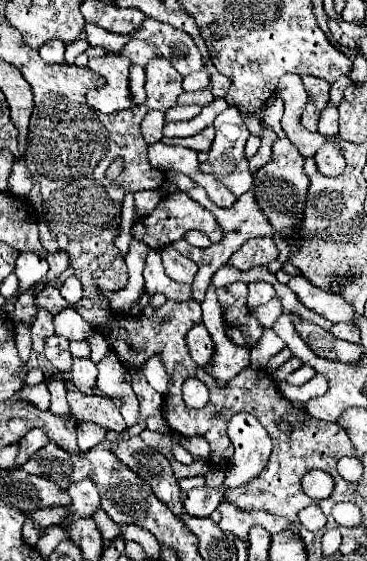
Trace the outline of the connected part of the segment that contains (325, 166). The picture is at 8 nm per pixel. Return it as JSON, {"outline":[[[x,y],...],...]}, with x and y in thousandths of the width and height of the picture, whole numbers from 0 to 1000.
{"outline":[[[880,258],[864,276],[858,276],[858,287],[864,287],[864,301],[875,312],[891,312],[891,316],[918,316],[935,308],[940,301],[940,283],[935,276],[907,262],[907,258]]]}

